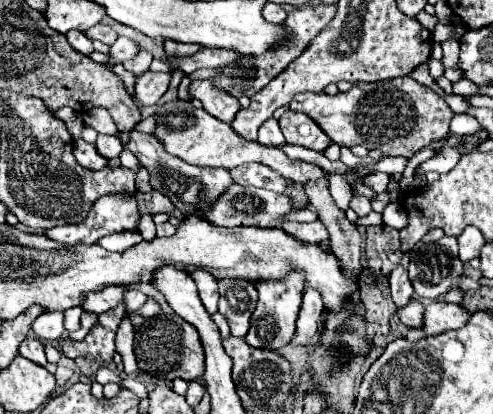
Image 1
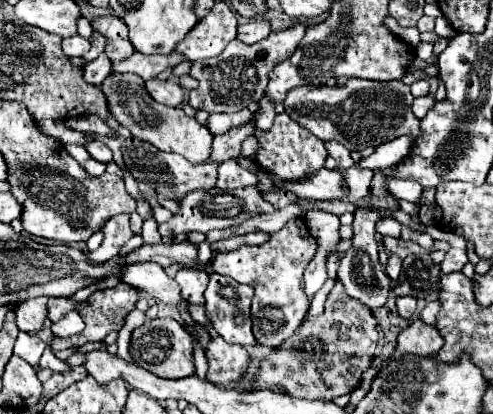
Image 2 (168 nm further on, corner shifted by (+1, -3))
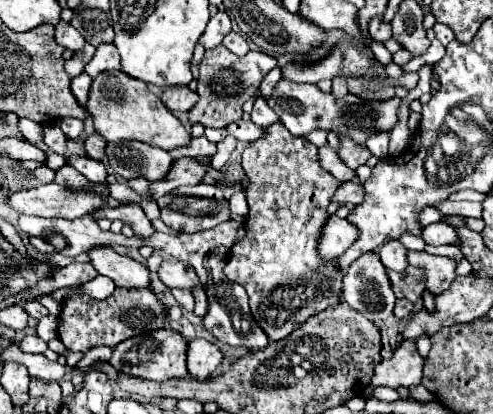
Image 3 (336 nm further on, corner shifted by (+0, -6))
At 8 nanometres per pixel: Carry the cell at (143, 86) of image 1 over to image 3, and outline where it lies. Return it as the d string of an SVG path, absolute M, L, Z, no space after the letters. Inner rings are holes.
M167 86L167 88L163 88L163 92L161 92L161 102L163 102L171 112L191 110L197 100L199 100L197 92L193 92L189 86Z

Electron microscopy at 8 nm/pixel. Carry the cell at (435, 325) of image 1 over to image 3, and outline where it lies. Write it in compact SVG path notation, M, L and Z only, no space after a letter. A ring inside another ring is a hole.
M401 342L389 360L375 366L373 386L415 386L421 384L425 358L417 352L417 342Z

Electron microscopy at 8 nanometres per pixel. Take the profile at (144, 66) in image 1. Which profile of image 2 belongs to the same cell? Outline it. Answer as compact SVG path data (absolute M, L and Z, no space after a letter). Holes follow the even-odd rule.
M116 15L98 17L96 21L92 21L92 29L106 37L104 53L110 55L112 61L124 59L126 55L134 53L134 47L130 47L130 41L128 41L128 27Z

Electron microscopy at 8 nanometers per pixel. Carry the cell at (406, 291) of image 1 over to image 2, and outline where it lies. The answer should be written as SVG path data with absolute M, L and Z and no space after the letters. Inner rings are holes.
M390 255L388 263L386 263L386 273L390 275L390 279L396 283L398 279L398 273L400 273L400 267L402 267L402 259L398 255Z

